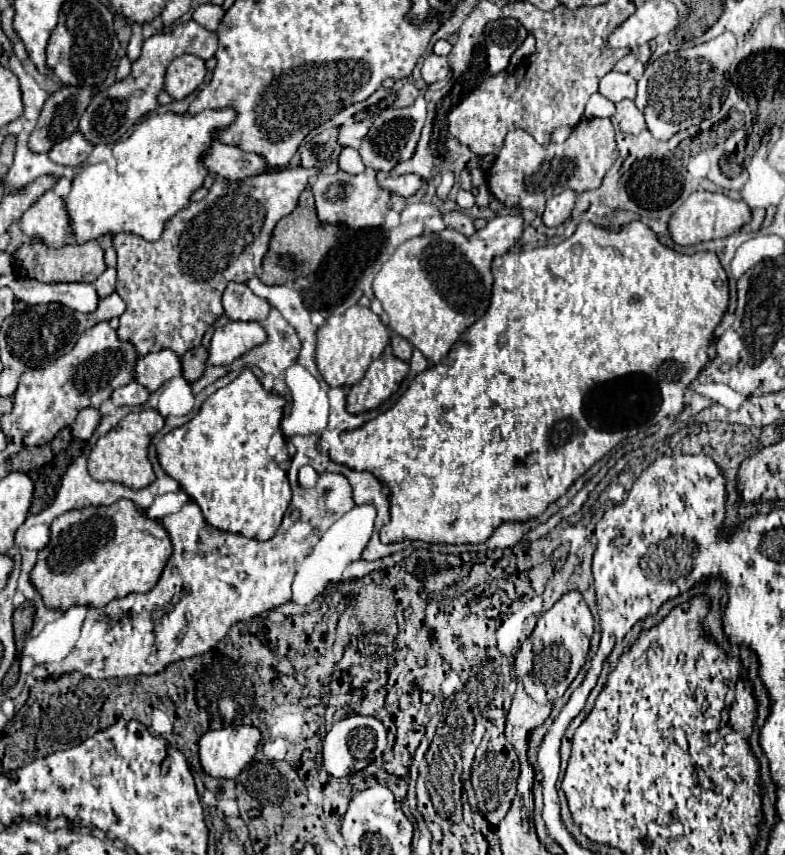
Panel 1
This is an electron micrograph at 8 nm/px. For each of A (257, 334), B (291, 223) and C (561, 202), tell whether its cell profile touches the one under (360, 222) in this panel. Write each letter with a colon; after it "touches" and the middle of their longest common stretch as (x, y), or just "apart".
A: apart
B: touches (314, 204)
C: apart

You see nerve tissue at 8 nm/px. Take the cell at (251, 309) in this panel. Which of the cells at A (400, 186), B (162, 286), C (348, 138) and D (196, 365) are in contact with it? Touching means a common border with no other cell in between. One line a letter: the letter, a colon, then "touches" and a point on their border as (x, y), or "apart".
A: apart
B: touches (224, 291)
C: apart
D: apart

